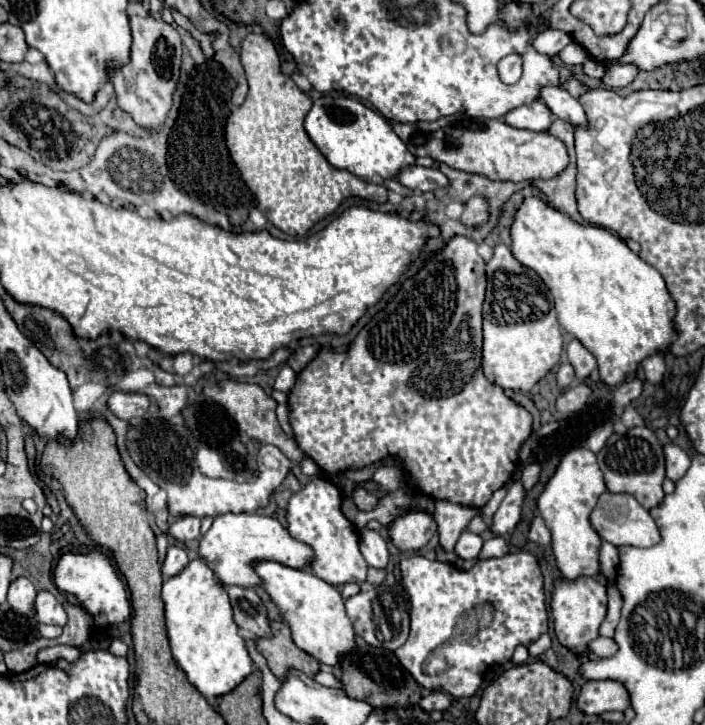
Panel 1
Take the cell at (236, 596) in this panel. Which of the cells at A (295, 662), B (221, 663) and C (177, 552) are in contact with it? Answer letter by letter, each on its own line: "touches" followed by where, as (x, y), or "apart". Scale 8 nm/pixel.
A: touches (271, 632)
B: touches (231, 606)
C: apart

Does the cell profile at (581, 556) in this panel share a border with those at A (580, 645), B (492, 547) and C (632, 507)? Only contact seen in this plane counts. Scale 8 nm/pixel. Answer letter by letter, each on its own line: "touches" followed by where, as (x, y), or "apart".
A: touches (578, 578)
B: apart
C: touches (591, 521)

